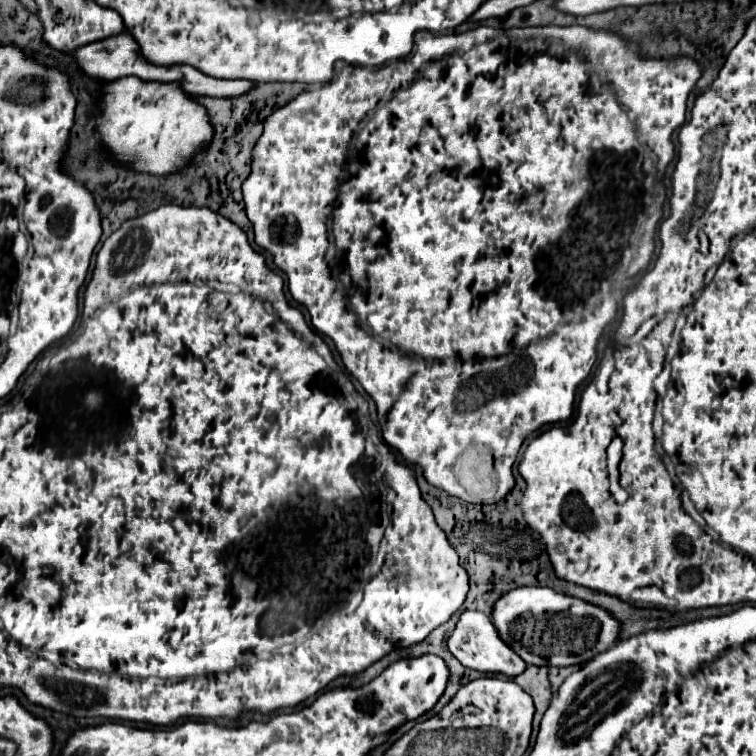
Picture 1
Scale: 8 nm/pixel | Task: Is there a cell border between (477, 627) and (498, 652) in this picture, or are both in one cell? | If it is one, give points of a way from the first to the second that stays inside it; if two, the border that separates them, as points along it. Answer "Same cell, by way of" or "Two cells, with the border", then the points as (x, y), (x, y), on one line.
Same cell, by way of (486, 638)

